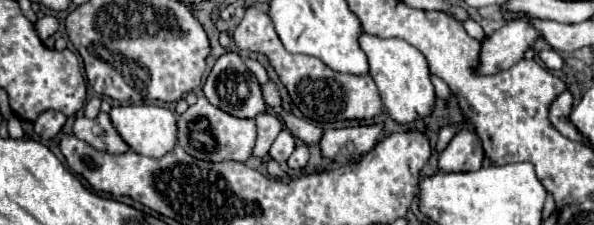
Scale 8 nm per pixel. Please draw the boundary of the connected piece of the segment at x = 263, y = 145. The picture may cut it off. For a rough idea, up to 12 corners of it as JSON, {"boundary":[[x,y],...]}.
{"boundary":[[278,115],[256,117],[256,145],[252,155],[266,157],[276,135],[282,131]]}

